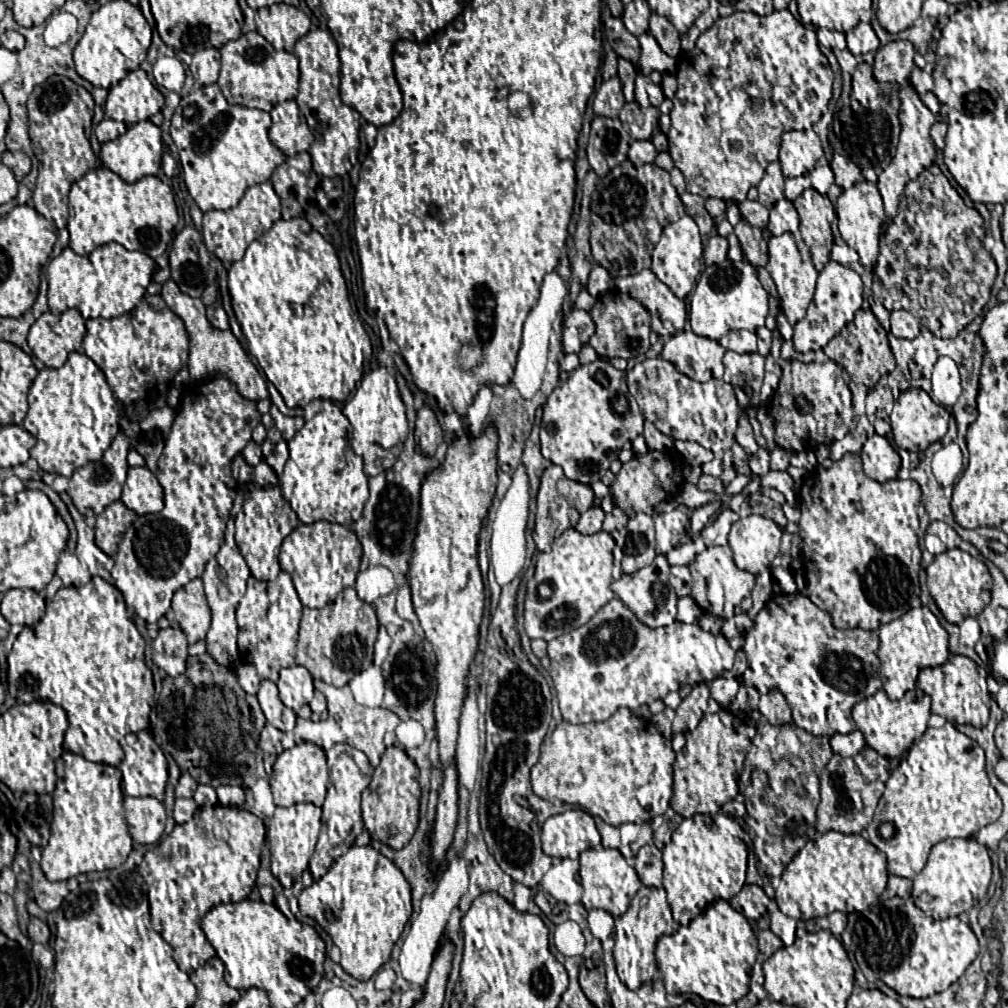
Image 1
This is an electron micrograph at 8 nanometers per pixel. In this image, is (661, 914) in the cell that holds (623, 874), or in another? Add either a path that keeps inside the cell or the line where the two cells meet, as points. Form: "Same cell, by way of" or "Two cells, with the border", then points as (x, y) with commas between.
Two cells, with the border (614, 917), (622, 916), (627, 911), (627, 908), (629, 907), (631, 900), (635, 897), (635, 894), (639, 891), (639, 888), (641, 888), (642, 885)

